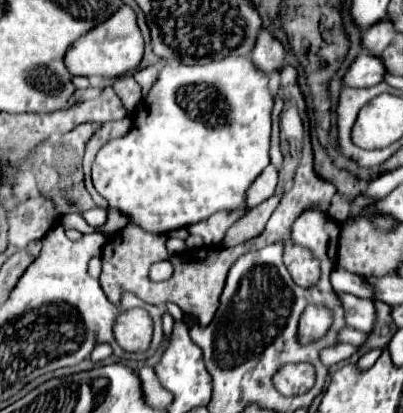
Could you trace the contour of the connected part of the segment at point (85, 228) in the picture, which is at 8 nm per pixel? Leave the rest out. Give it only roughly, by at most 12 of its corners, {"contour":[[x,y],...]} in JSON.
{"contour":[[79,213],[64,214],[61,224],[68,230],[82,234],[94,233],[92,227]]}

